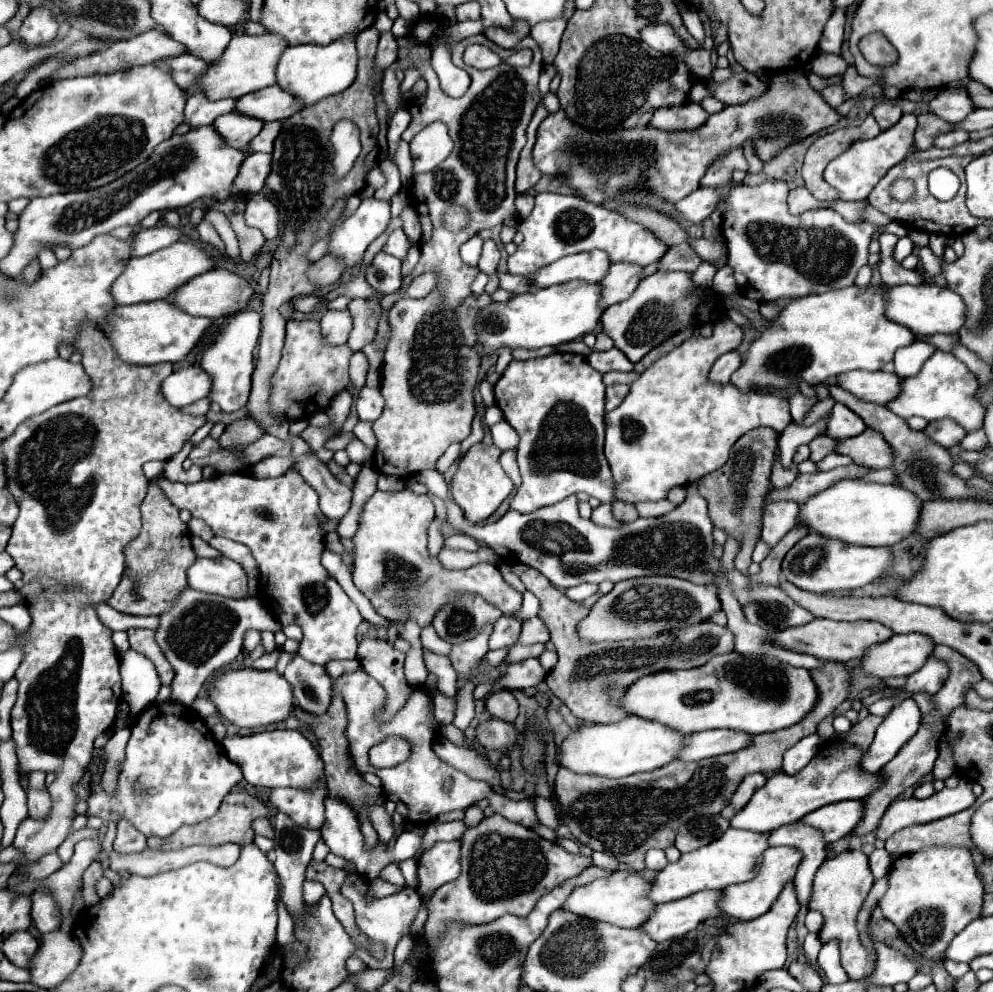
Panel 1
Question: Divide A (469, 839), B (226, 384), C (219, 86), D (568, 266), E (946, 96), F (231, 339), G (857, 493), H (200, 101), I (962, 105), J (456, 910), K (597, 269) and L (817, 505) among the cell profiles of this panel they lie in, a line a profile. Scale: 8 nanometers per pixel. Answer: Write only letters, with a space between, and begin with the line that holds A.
A J
B F
C
D K
E I
G L
H

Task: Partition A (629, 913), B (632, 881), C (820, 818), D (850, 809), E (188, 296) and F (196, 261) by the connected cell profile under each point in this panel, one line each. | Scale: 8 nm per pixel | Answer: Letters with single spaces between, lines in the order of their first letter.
A B
C D
E
F

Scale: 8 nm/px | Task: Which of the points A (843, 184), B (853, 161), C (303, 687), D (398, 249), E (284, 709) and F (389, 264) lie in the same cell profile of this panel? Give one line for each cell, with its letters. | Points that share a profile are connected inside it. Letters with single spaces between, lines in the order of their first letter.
A B
C
D
E
F

